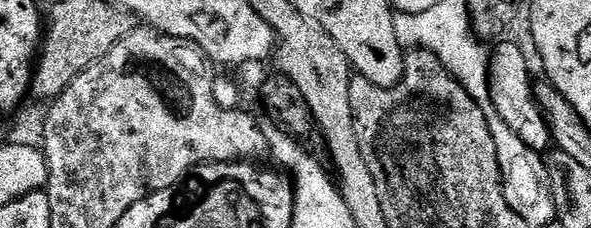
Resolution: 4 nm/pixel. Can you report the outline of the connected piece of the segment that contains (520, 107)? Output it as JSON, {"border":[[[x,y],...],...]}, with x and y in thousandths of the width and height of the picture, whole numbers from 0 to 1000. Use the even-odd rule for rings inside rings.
{"border":[[[843,184],[827,246],[826,447],[834,447],[832,482],[870,575],[871,601],[882,605],[885,636],[917,671],[927,667],[932,645],[929,553],[902,421],[904,333],[895,329],[895,259],[878,193],[854,184]]]}

